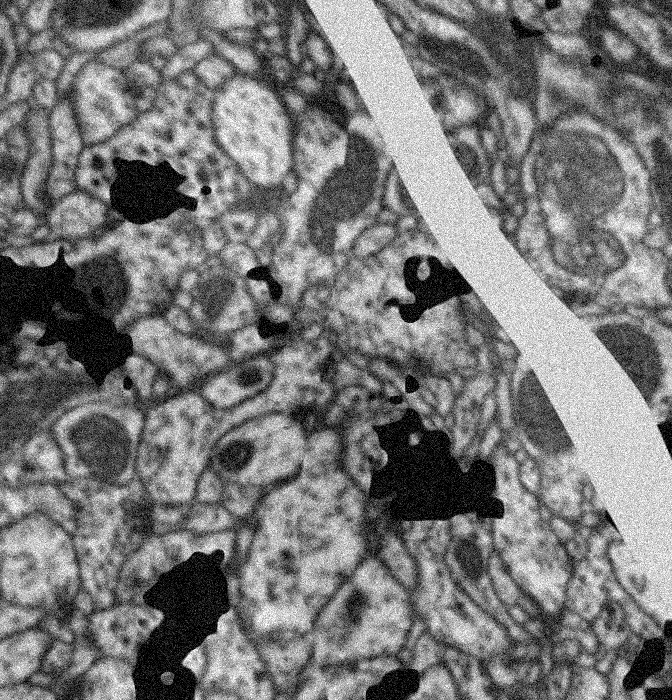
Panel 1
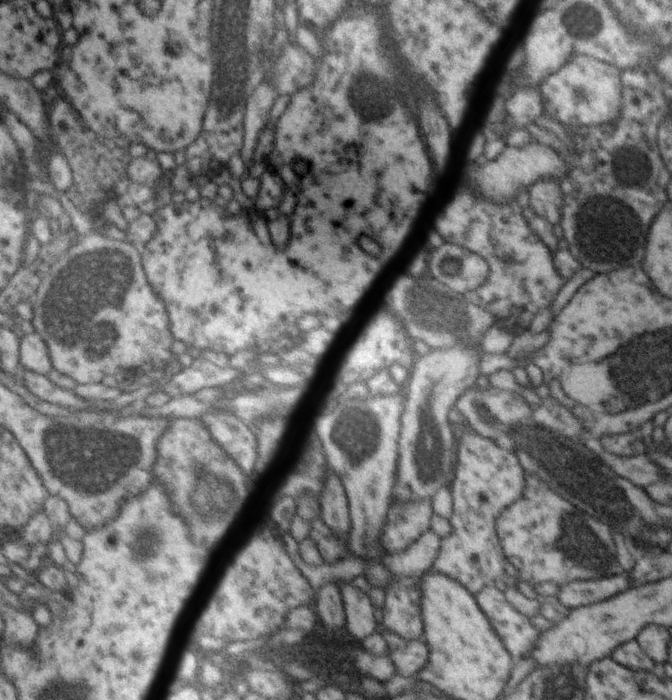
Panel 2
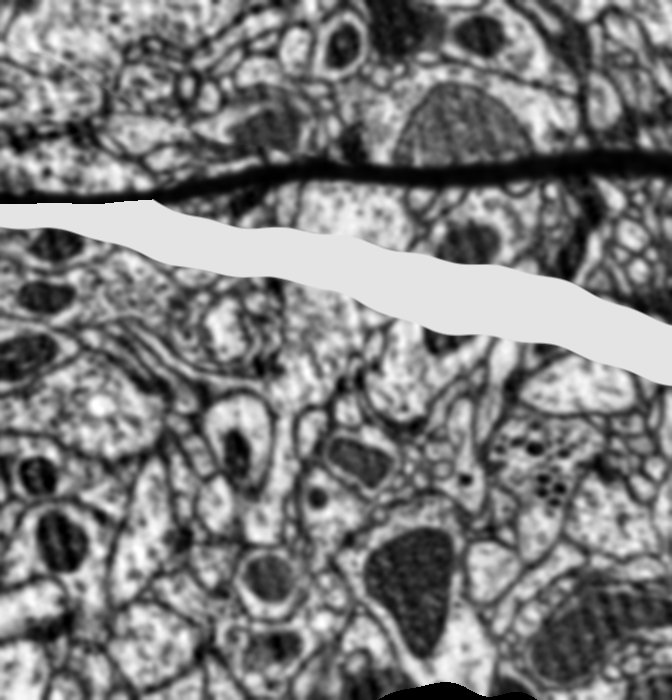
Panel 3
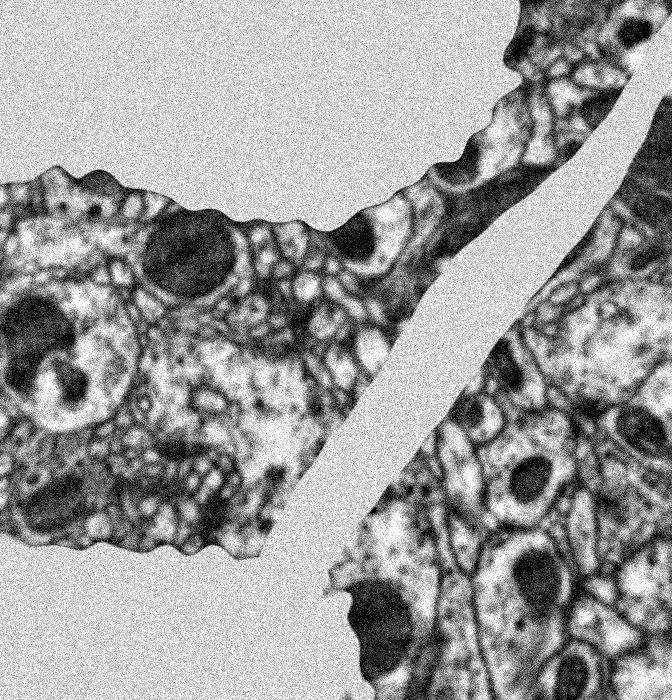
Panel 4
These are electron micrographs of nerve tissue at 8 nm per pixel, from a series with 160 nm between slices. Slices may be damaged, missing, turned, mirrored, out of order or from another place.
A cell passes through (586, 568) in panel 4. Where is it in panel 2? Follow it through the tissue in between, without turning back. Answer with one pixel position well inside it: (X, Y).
(545, 201)

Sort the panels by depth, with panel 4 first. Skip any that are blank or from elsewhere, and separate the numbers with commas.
4, 2, 3, 1

